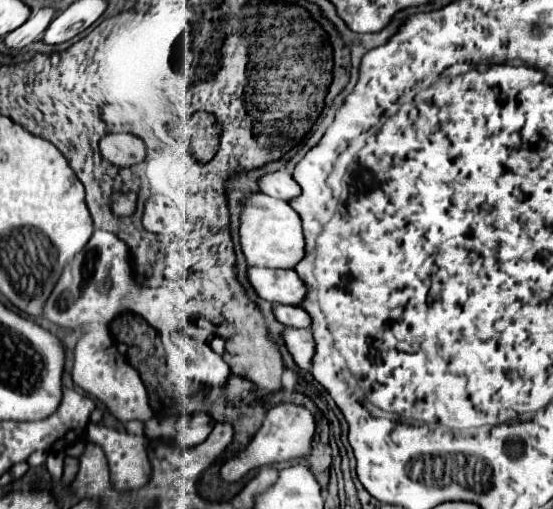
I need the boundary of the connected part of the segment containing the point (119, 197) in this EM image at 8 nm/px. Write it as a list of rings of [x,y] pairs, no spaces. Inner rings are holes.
[[[117,193],[113,195],[113,213],[119,213],[119,215],[131,215],[133,209],[135,209],[135,201],[137,201],[137,195],[135,193]]]

